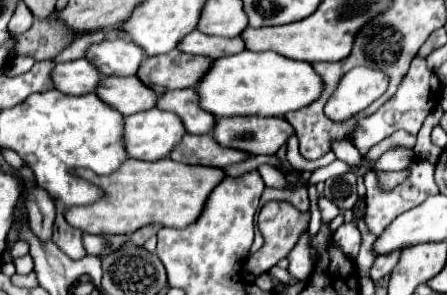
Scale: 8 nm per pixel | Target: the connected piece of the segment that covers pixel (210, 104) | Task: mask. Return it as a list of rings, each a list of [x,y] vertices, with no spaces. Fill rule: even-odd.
[[[244,50],[214,62],[210,72],[196,86],[200,106],[210,114],[222,116],[286,116],[320,98],[324,80],[310,62],[298,62],[274,52]]]

